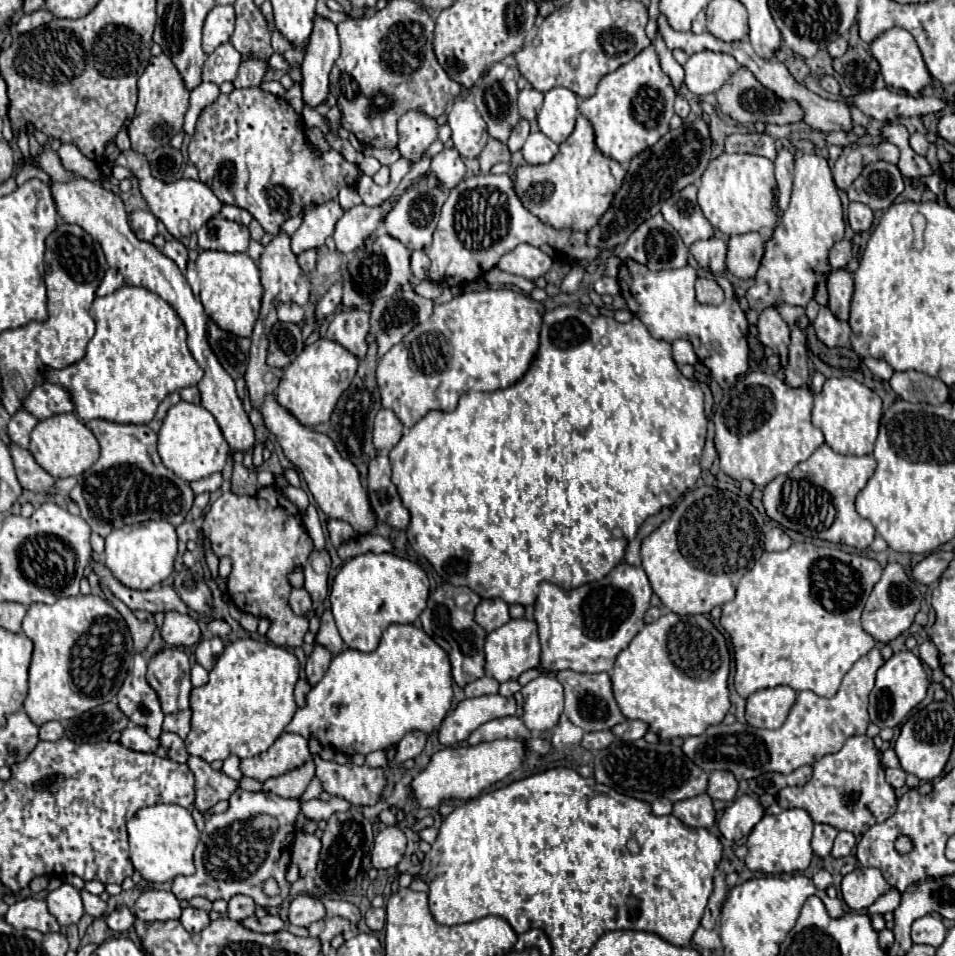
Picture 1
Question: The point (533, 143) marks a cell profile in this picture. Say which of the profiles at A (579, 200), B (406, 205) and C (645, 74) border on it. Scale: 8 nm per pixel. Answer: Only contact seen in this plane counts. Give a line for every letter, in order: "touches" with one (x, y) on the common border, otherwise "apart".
A: touches (547, 161)
B: apart
C: apart

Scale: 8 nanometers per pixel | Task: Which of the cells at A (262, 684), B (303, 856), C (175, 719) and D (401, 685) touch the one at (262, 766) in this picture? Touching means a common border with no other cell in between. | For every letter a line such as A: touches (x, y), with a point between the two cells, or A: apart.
A: touches (265, 749)
B: apart
C: apart
D: touches (297, 733)

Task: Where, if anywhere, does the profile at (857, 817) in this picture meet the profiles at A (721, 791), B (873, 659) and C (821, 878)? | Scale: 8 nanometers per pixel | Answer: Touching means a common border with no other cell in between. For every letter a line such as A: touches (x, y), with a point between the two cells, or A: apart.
A: apart
B: touches (840, 748)
C: apart

